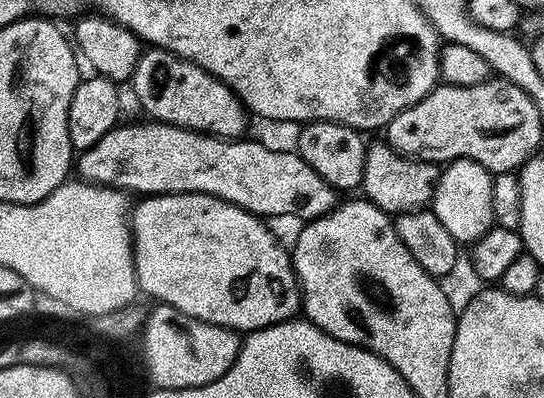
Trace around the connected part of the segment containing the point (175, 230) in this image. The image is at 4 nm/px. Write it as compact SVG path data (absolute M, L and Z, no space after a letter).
M171 192L164 196L147 195L138 205L133 205L132 215L129 217L132 233L132 247L134 250L134 274L138 278L139 289L143 293L151 292L155 301L168 304L172 308L178 308L186 316L197 320L203 320L209 324L215 324L221 328L231 329L239 334L249 334L257 328L267 328L273 324L281 324L283 320L297 317L300 312L300 289L298 279L294 273L292 256L278 245L278 240L265 228L263 221L251 212L245 212L219 196L209 196L203 192Z

